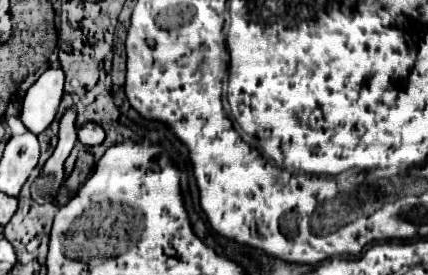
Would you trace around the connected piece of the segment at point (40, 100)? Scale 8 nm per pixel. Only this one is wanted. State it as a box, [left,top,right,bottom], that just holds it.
[21,67,65,135]

